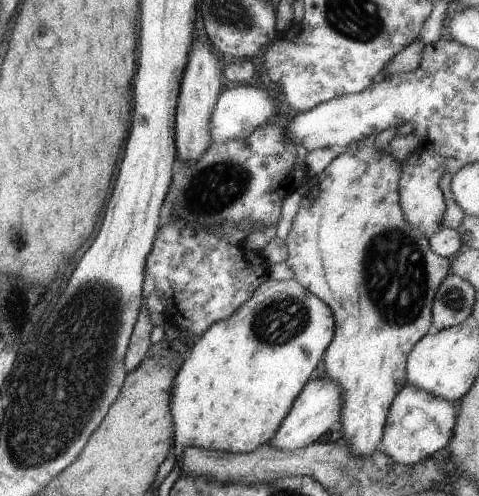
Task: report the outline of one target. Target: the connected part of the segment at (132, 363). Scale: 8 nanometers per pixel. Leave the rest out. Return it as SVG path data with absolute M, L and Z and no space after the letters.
M144 301L125 354L124 366L127 374L138 368L144 356L147 355L148 348L152 346L150 344L150 334L154 326L151 322L152 319L149 318L148 302Z

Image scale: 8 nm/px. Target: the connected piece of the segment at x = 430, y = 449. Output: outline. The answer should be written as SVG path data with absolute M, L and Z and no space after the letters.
M410 383L398 392L390 405L382 440L378 449L385 452L395 463L413 465L434 452L447 449L459 413L458 402L435 397Z

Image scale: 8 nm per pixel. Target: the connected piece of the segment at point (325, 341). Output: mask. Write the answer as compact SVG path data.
M269 278L256 288L253 295L244 304L241 304L232 316L229 316L226 320L211 324L210 328L207 328L206 332L202 334L200 340L194 344L190 355L178 369L173 382L171 403L169 405L175 430L173 445L177 454L190 447L200 447L227 453L249 453L262 445L270 443L278 427L286 418L288 411L292 408L298 393L312 378L312 372L316 370L318 362L323 358L324 351L333 341L334 320L330 307L314 293L308 292L296 279L277 281Z

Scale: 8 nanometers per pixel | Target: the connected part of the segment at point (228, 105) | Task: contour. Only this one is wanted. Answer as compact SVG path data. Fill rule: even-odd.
M240 84L224 90L219 95L211 116L209 128L211 144L250 136L250 133L278 114L279 104L280 102L275 97L270 96L266 89L259 89L251 85Z

